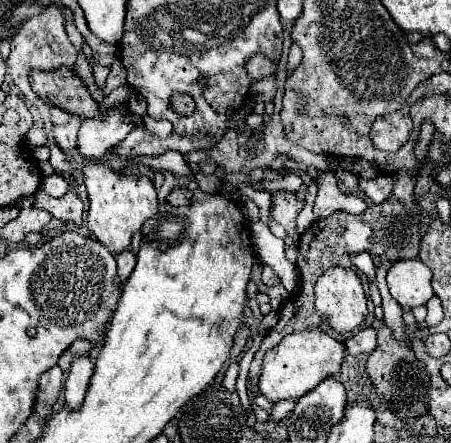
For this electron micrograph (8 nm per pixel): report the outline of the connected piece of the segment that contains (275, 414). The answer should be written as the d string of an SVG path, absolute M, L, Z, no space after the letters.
M280 400L280 402L276 402L276 406L272 406L272 410L270 410L270 422L278 422L278 420L282 420L292 408L294 408L294 404L296 404L296 400Z

